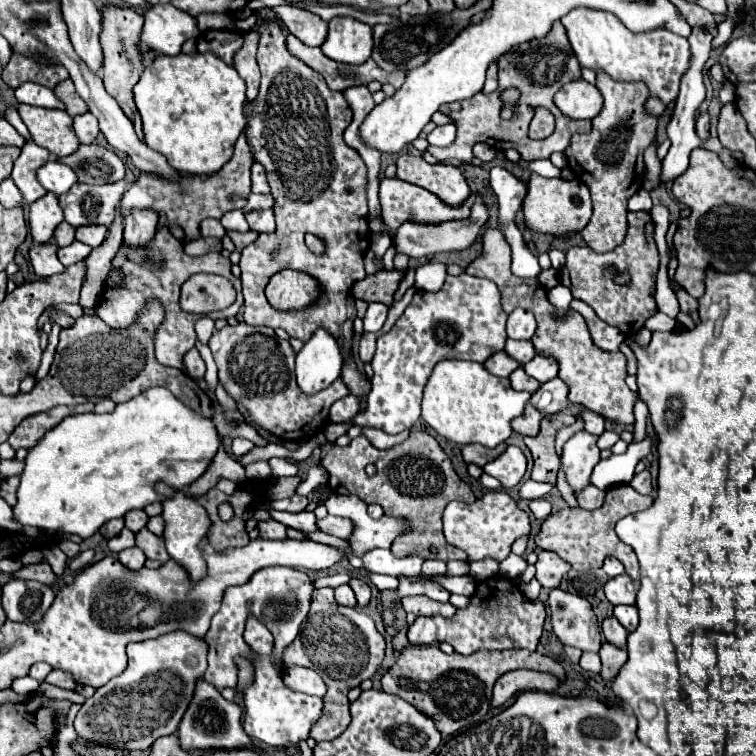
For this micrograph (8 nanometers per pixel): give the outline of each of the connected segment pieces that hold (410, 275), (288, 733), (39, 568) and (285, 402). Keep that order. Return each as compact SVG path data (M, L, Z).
M408 269L406 271L406 275L402 277L402 281L400 281L400 285L398 285L398 289L396 289L396 293L394 293L394 299L400 299L402 297L402 293L406 293L406 289L408 287L412 287L414 285L414 269Z
M250 615L246 621L246 631L244 631L244 639L246 643L252 647L252 651L256 651L260 657L254 661L256 667L256 679L254 683L244 691L244 731L250 737L256 737L260 741L264 741L266 745L272 747L286 747L288 743L298 745L300 739L308 739L308 731L310 727L316 723L316 719L320 717L320 709L322 709L322 699L320 697L312 697L306 693L298 693L292 691L284 685L282 681L282 671L278 667L272 665L270 661L270 653L272 653L272 633L254 617Z
M46 561L34 563L34 565L26 565L24 569L16 571L12 575L12 579L24 579L24 581L40 581L44 585L54 585L56 583L56 575L52 571L52 567Z
M246 323L234 327L226 325L212 333L208 345L218 365L218 379L226 393L248 411L256 429L266 429L282 441L304 443L314 437L328 421L330 405L348 395L346 385L338 379L316 397L306 397L296 385L294 349L288 341L278 339L270 327L250 327Z

